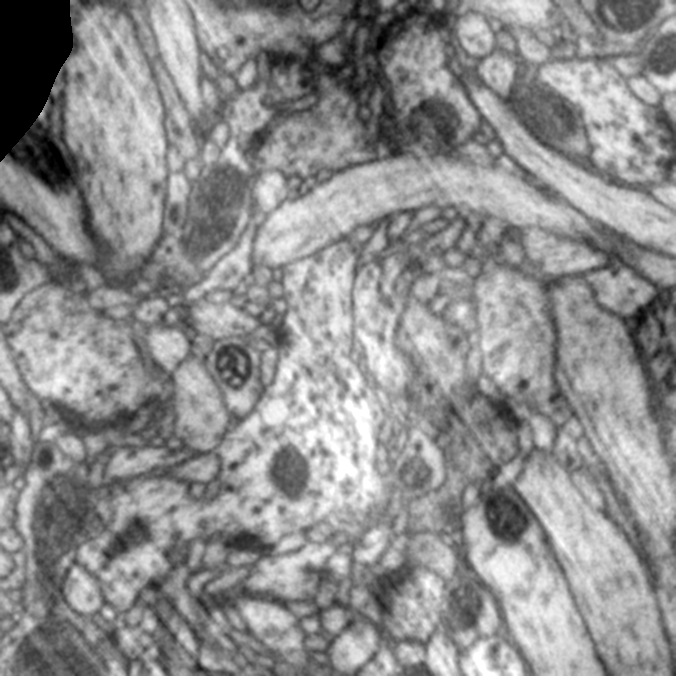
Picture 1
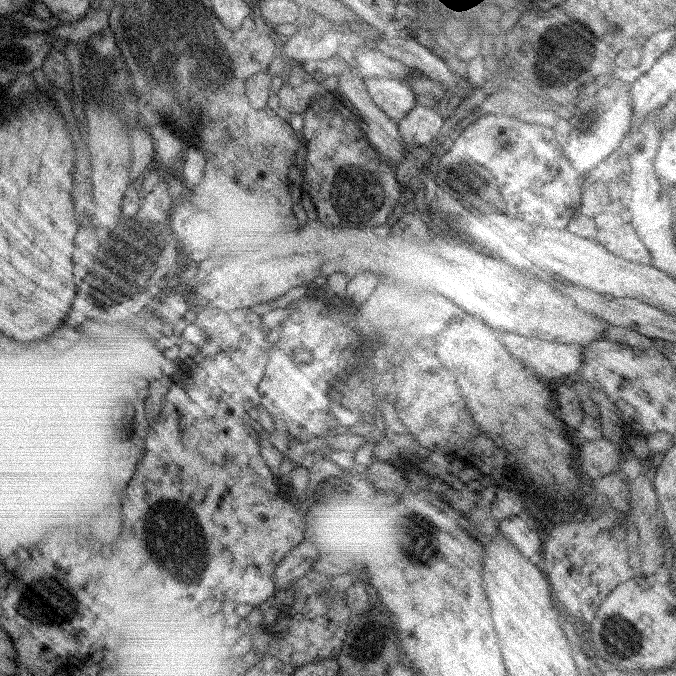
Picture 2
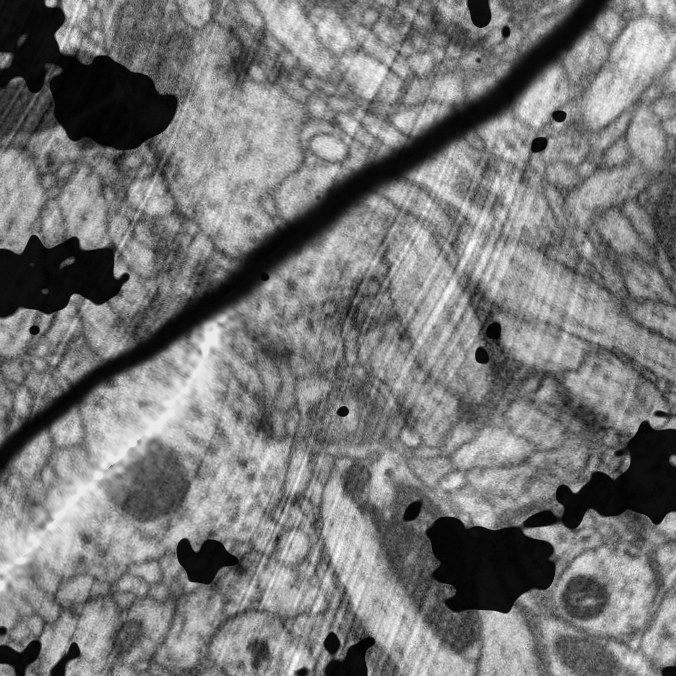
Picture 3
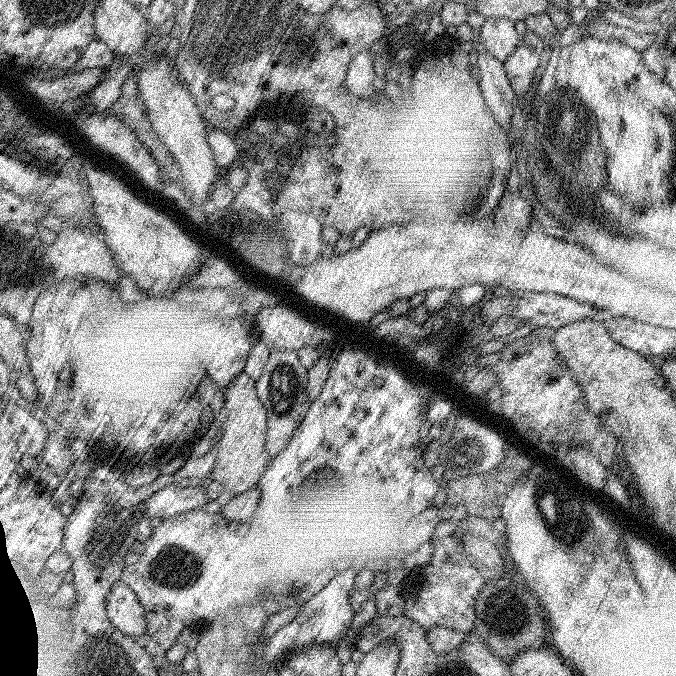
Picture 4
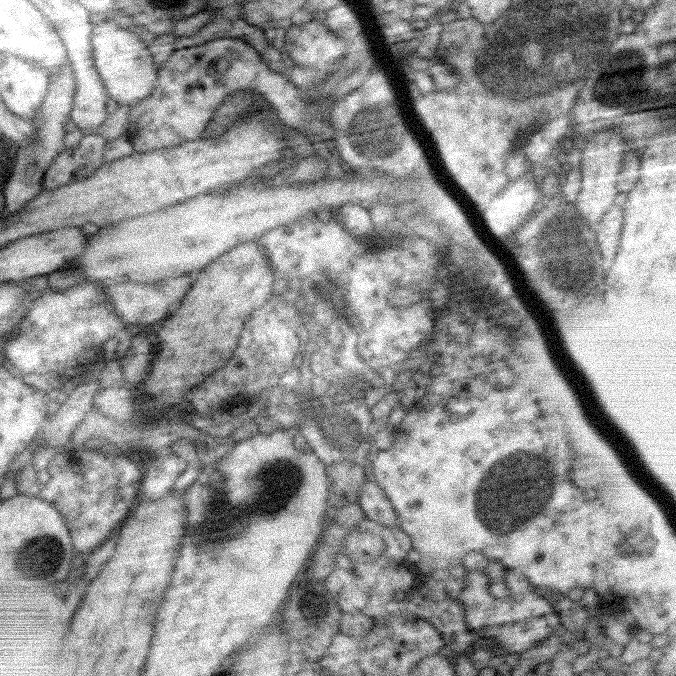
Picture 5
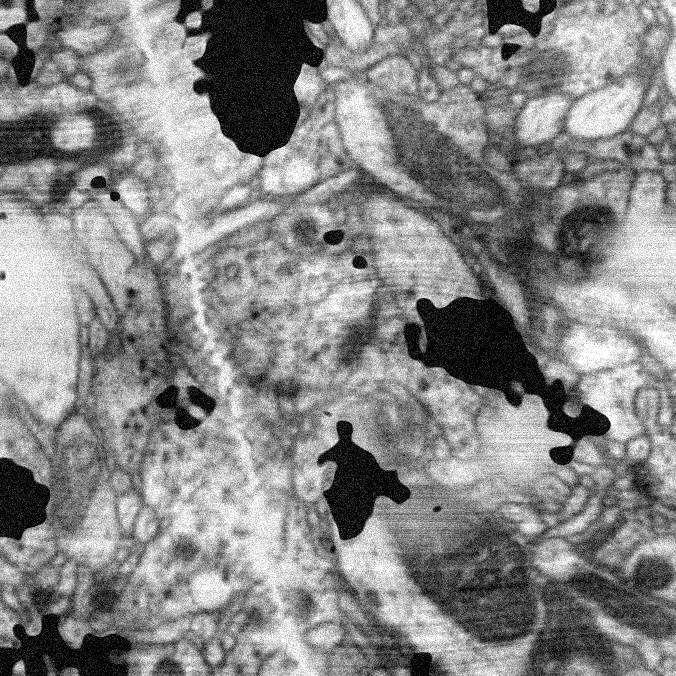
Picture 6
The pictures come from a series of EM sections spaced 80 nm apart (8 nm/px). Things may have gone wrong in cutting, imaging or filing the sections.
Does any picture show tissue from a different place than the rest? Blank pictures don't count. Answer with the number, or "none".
none

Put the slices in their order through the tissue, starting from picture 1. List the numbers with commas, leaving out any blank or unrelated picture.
1, 4, 2, 5, 3, 6

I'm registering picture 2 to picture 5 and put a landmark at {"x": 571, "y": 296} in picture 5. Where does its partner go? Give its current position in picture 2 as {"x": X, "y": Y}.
{"x": 109, "y": 307}

